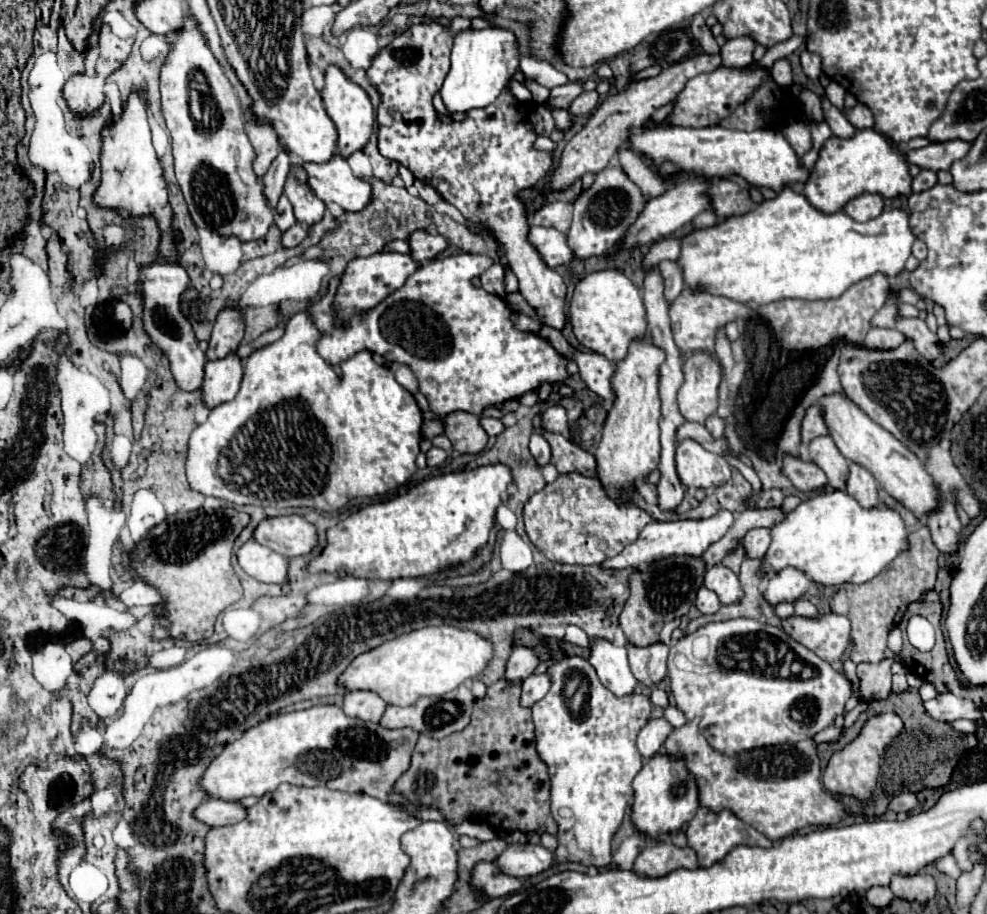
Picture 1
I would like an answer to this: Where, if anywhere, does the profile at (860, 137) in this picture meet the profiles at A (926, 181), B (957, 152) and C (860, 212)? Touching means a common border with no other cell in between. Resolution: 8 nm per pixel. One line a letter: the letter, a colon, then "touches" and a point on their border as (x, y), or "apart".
A: touches (910, 185)
B: touches (904, 157)
C: touches (862, 194)

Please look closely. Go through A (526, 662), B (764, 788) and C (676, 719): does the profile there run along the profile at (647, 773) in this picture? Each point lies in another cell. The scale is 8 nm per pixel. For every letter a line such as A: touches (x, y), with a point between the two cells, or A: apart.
A: apart
B: touches (688, 772)
C: apart

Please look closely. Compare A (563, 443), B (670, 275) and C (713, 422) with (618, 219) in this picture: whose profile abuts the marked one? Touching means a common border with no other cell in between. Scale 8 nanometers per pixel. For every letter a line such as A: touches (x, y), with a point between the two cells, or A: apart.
A: apart
B: apart
C: apart

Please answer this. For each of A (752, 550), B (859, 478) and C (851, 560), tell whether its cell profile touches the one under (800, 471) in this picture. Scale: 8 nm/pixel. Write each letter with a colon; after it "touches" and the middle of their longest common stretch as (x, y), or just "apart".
A: apart
B: apart
C: touches (817, 491)

